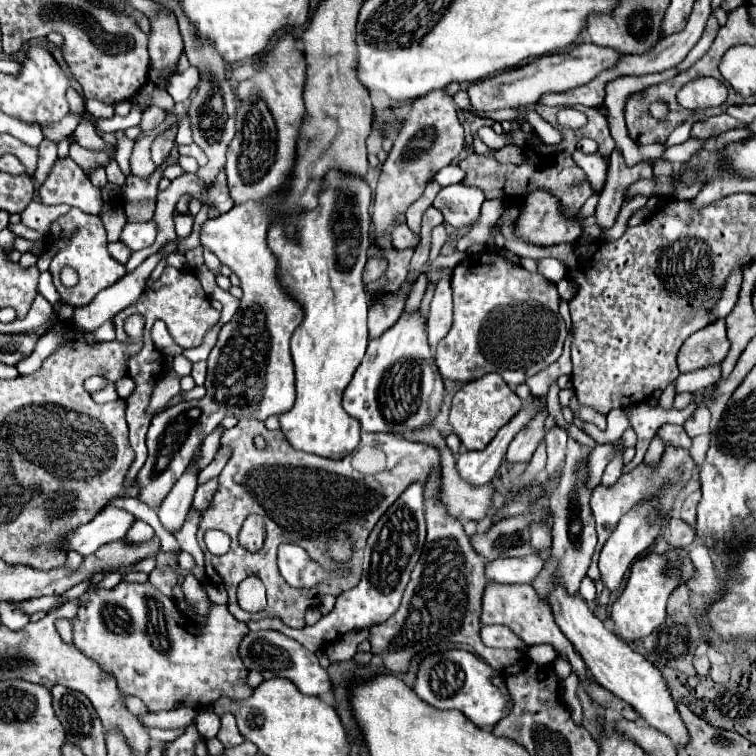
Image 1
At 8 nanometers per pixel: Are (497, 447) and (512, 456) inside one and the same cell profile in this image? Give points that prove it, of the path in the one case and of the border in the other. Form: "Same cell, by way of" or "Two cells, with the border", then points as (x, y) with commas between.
Two cells, with the border (504, 460), (505, 453), (514, 436), (520, 430), (525, 429), (529, 425), (529, 421), (543, 407)

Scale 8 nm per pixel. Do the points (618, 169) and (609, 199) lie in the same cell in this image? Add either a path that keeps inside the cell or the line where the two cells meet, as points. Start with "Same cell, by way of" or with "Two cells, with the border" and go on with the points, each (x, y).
Same cell, by way of (611, 184)

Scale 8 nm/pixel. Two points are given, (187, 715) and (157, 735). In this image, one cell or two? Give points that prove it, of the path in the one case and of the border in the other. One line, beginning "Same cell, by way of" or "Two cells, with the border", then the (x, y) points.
Two cells, with the border (149, 729), (151, 729), (151, 727), (161, 729), (186, 728)

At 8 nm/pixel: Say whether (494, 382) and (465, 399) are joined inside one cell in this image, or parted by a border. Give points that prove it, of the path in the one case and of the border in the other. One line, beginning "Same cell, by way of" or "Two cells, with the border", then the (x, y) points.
Same cell, by way of (479, 390)

